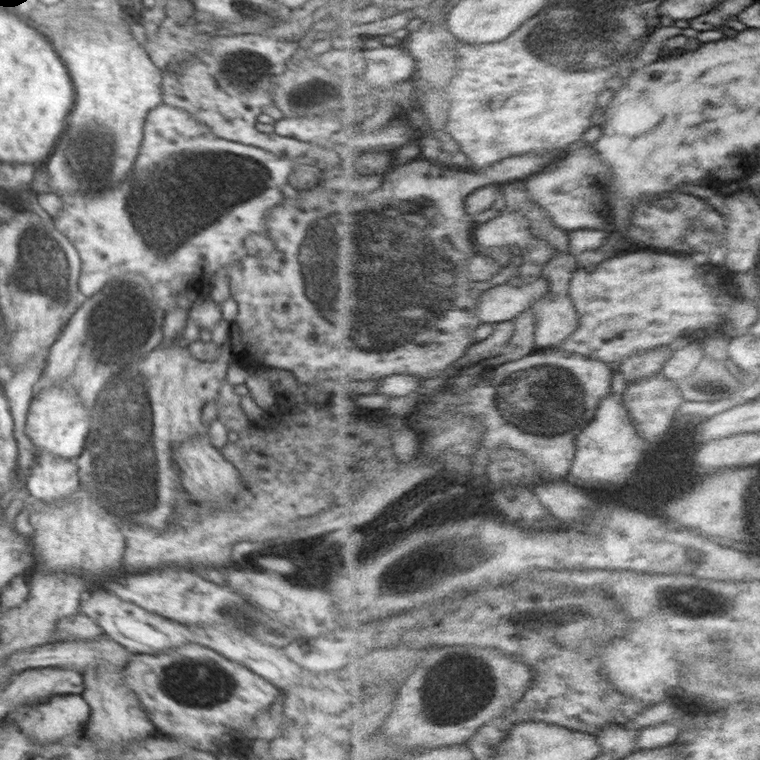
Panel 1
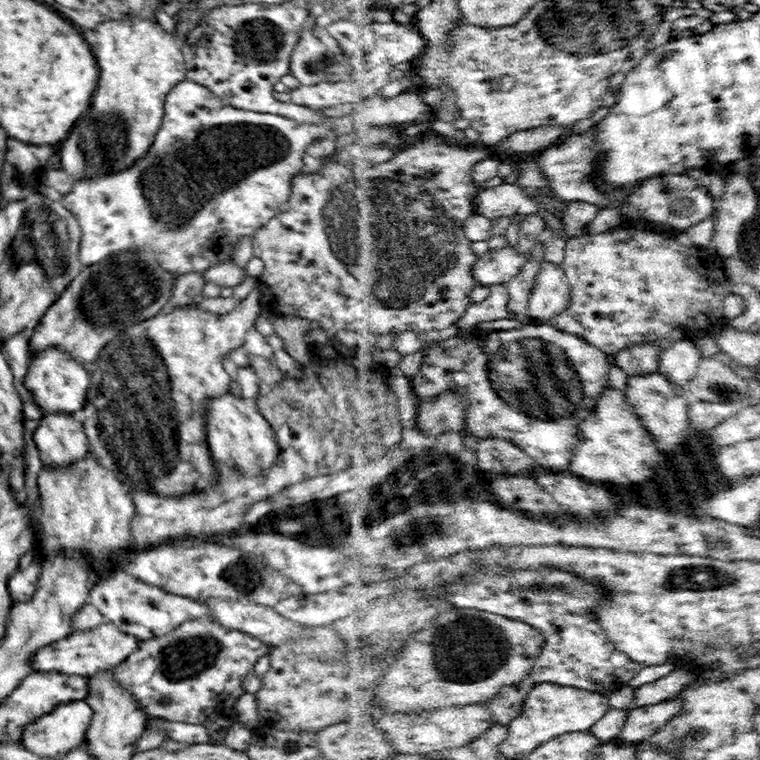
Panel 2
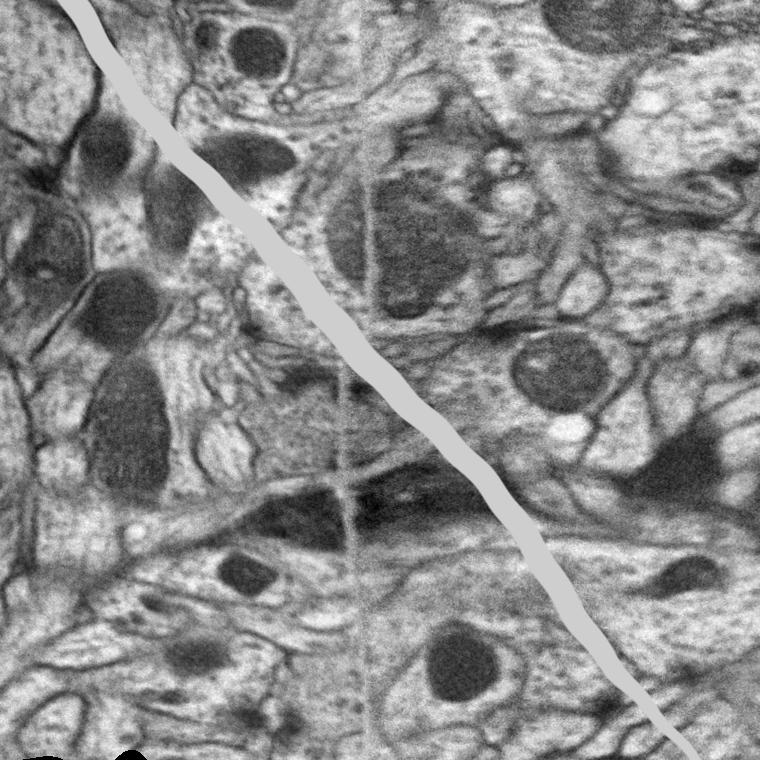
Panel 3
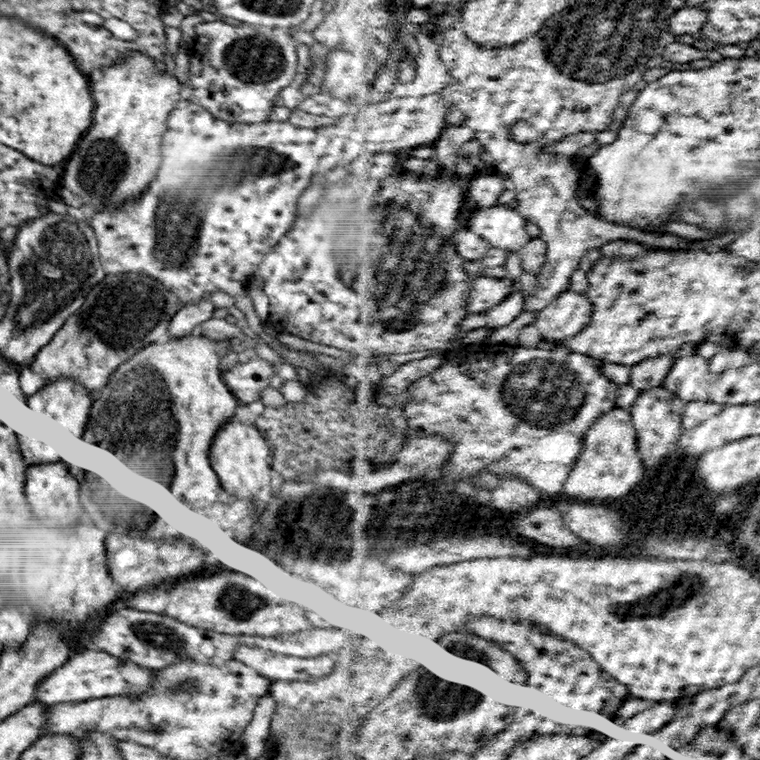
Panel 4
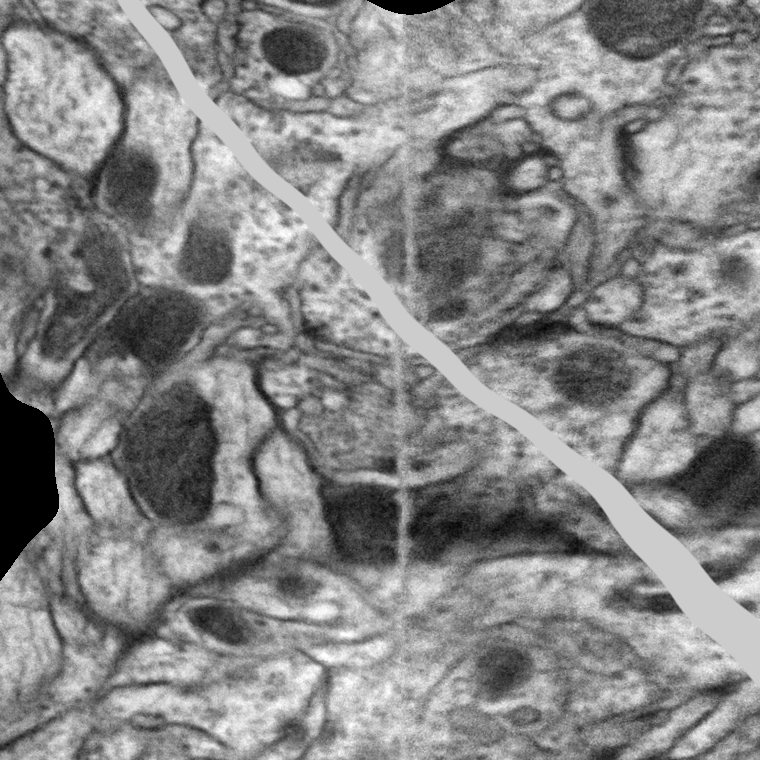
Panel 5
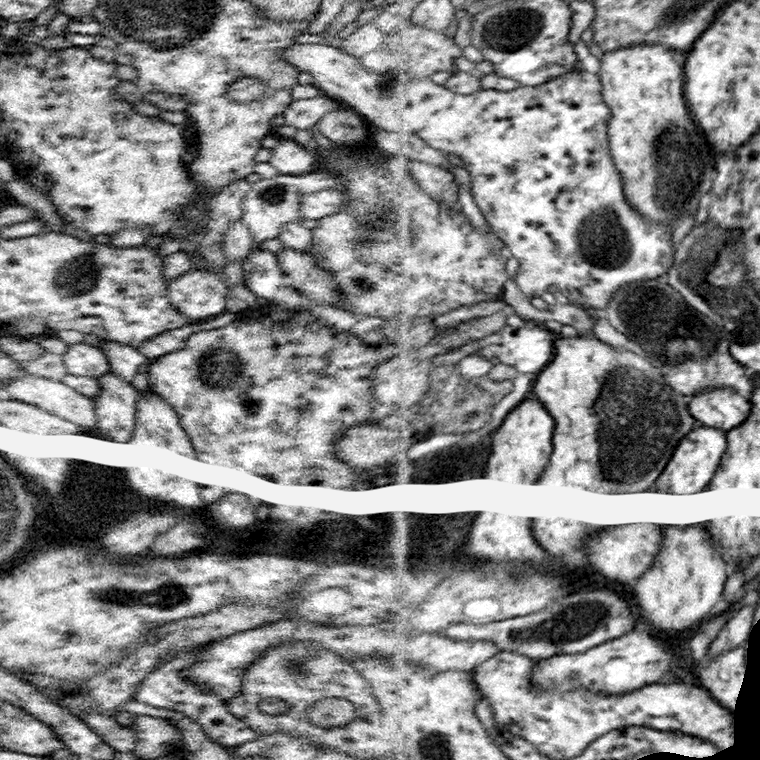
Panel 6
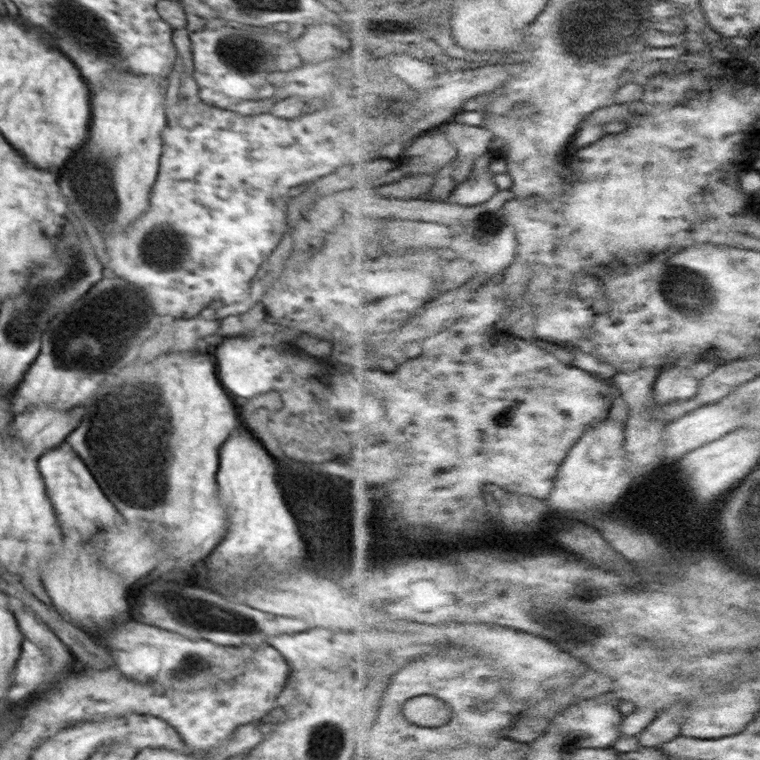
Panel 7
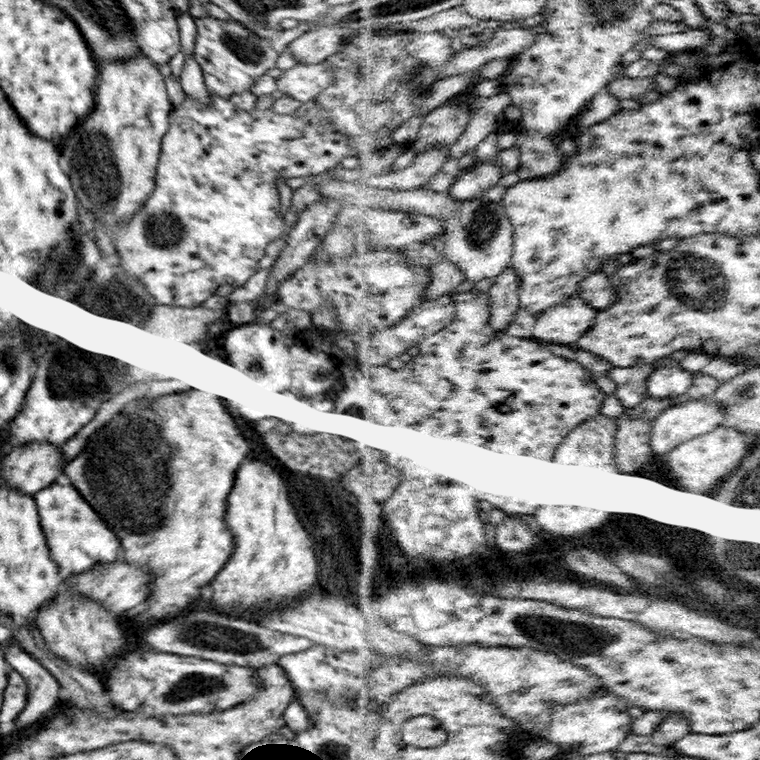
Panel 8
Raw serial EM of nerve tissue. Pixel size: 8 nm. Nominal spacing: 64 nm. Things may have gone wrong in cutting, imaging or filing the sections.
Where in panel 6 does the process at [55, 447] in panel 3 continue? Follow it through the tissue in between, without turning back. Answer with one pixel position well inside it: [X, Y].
[697, 455]

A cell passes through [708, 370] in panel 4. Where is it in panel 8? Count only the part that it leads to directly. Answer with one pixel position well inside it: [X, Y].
[670, 382]

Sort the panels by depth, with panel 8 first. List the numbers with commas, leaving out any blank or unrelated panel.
8, 7, 6, 5, 4, 3, 2, 1

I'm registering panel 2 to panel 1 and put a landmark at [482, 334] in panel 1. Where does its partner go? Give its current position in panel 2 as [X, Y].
[481, 294]

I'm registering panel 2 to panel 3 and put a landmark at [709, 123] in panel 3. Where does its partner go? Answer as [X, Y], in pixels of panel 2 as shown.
[699, 117]

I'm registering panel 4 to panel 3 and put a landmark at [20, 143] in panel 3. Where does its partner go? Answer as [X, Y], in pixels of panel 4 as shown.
[17, 157]

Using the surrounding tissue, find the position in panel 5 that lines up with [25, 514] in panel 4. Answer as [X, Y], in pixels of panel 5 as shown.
[74, 506]

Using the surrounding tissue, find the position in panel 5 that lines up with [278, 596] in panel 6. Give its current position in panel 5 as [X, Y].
[517, 599]

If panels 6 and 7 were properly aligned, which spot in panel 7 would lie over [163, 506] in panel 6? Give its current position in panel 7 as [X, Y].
[593, 504]

